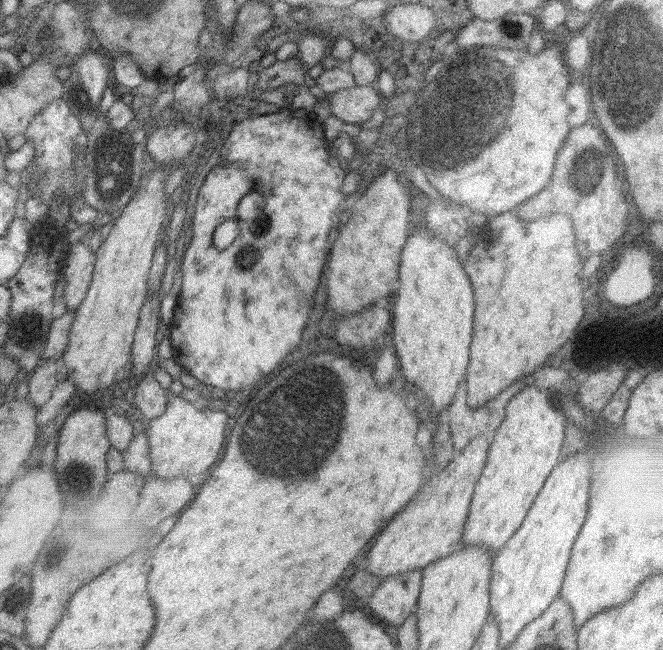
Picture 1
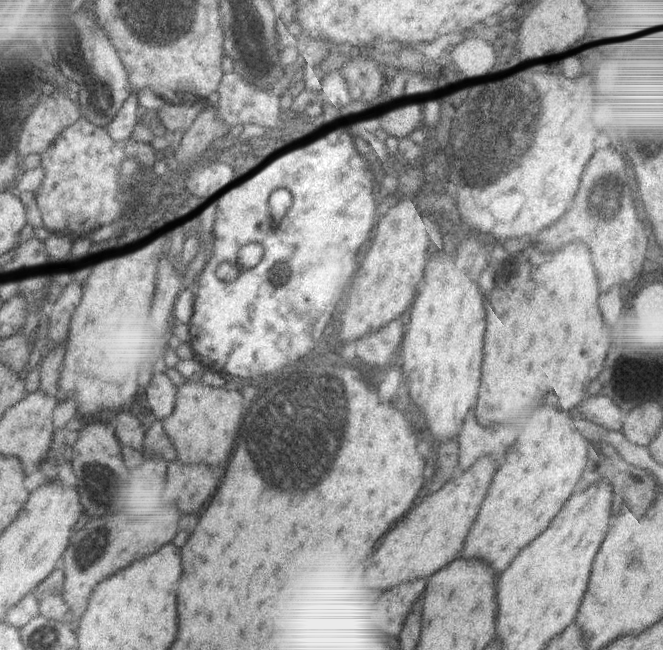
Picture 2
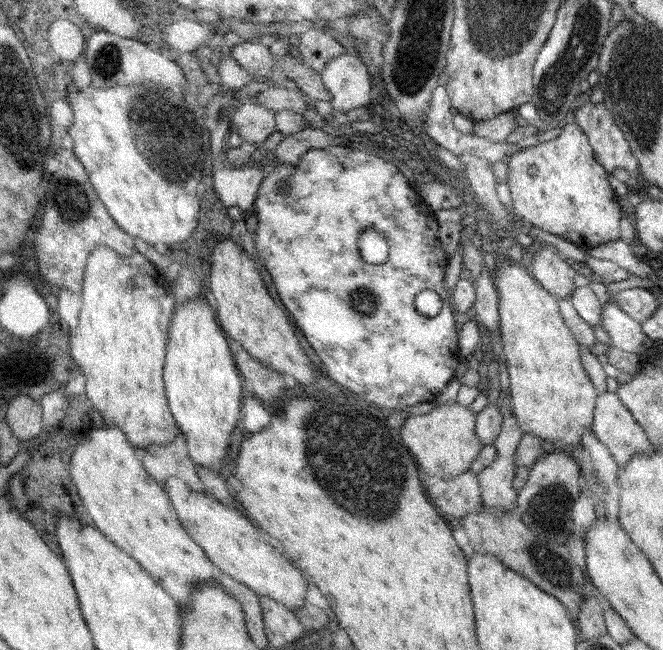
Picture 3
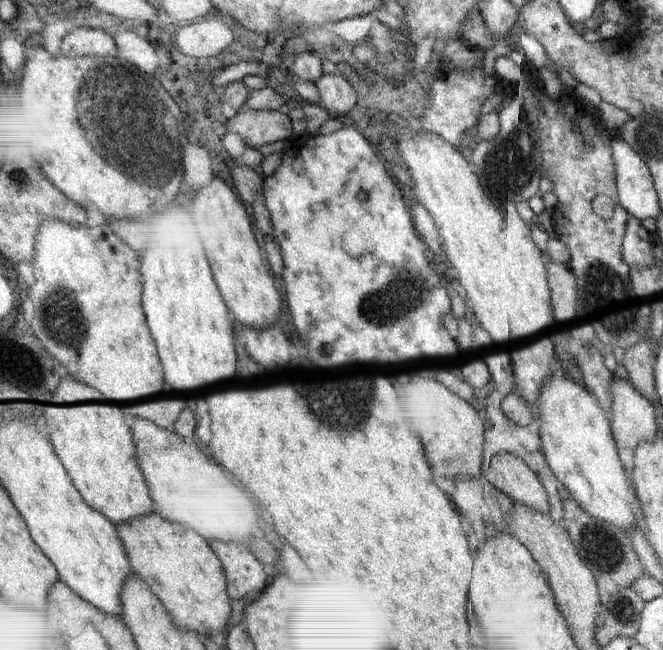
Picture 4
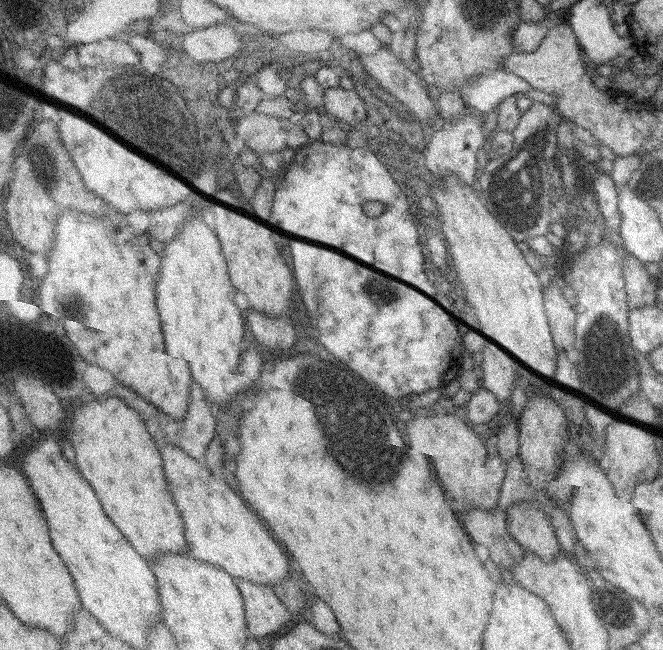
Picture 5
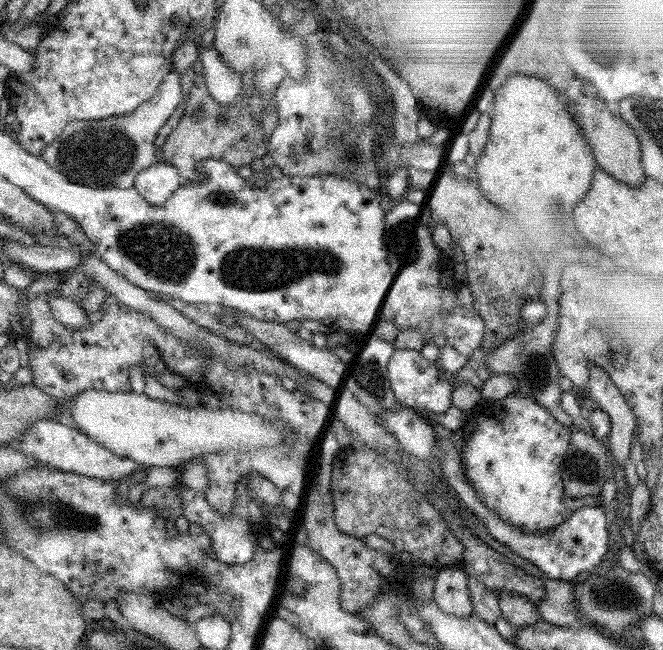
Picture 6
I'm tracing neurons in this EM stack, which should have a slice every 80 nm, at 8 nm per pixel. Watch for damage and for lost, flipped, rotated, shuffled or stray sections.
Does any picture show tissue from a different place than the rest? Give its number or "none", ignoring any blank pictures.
6

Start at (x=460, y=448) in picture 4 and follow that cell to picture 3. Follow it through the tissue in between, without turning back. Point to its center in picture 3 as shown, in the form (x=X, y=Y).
(x=444, y=438)

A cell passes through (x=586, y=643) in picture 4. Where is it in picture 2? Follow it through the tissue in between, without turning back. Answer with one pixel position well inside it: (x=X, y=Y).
(x=107, y=543)

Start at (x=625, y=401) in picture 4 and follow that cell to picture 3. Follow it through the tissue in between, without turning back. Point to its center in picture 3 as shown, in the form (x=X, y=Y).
(x=614, y=424)

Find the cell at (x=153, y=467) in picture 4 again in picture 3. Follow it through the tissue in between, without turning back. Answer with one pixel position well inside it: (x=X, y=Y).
(x=236, y=548)

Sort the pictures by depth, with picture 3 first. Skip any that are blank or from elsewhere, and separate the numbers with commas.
3, 2, 1, 5, 4

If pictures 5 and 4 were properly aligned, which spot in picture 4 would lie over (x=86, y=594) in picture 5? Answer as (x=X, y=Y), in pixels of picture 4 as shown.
(x=72, y=581)

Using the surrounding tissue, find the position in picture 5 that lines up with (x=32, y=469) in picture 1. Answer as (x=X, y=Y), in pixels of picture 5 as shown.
(x=593, y=478)

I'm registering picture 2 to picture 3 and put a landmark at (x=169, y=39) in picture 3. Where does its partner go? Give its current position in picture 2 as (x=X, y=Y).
(x=499, y=60)

